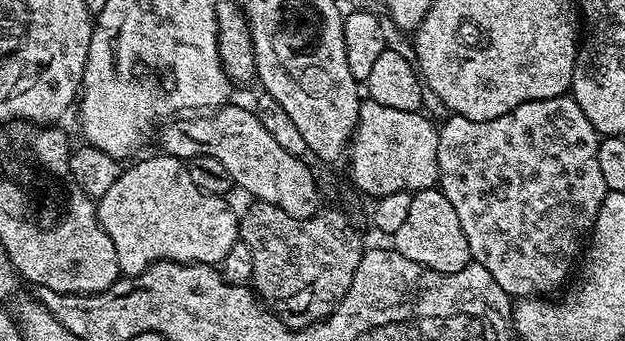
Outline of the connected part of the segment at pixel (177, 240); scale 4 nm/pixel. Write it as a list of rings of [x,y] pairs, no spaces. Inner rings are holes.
[[[156,153],[142,162],[129,164],[134,166],[126,165],[119,180],[115,180],[111,188],[107,188],[102,198],[96,199],[97,219],[103,232],[111,236],[111,244],[115,244],[115,256],[119,256],[122,275],[141,274],[155,262],[221,264],[231,246],[239,239],[238,211],[233,211],[222,195],[204,194],[199,184],[191,180],[189,167],[182,159],[173,154]]]

